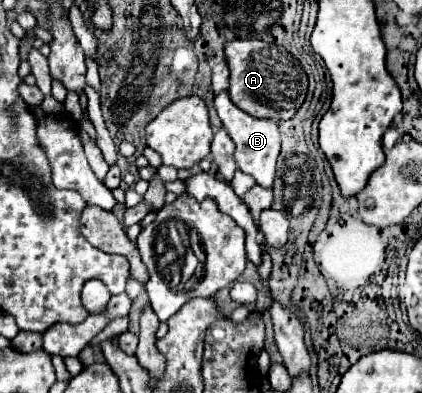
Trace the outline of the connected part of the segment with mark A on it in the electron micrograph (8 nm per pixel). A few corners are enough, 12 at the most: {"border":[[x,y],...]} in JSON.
{"border":[[225,46],[235,106],[289,120],[307,74],[283,46]]}

